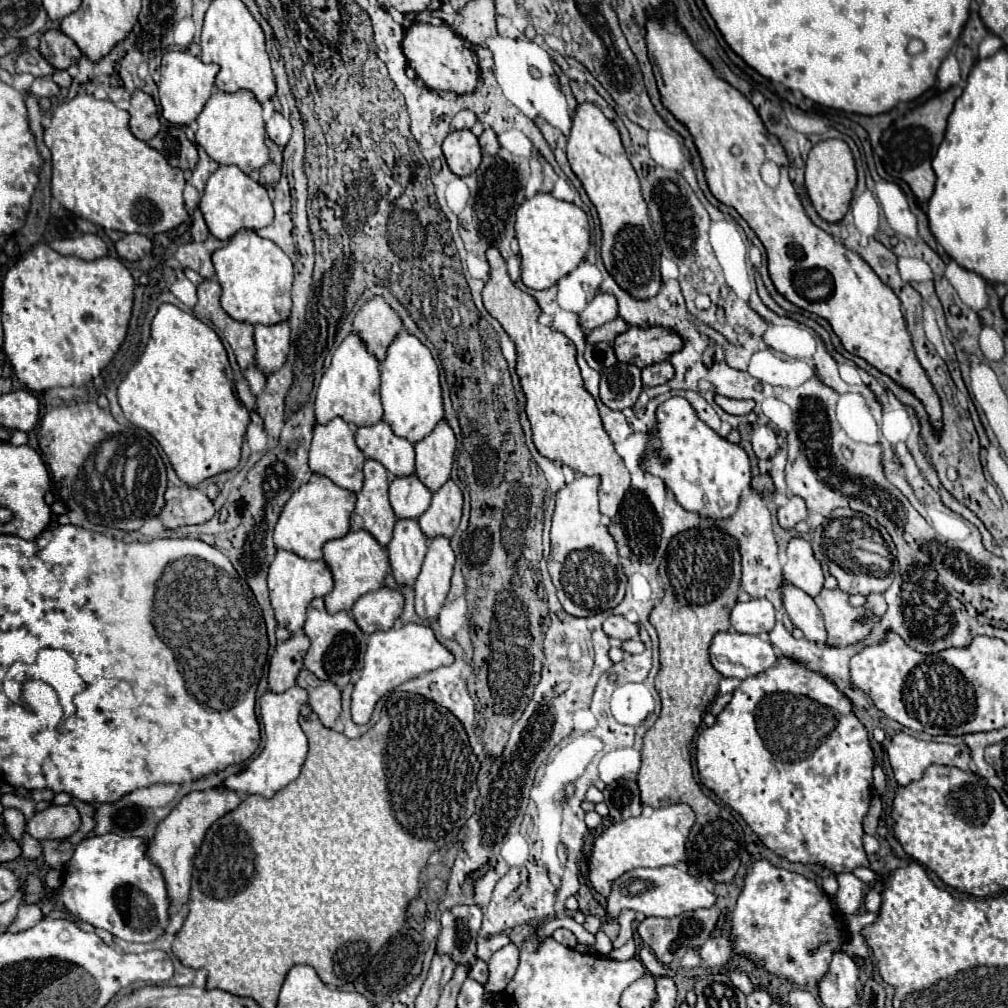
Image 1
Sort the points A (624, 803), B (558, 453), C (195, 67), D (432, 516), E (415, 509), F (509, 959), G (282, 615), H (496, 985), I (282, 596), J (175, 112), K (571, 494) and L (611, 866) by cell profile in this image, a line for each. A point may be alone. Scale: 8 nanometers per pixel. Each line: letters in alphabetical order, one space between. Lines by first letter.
A
B
C J
D
E
F H
G I
K
L

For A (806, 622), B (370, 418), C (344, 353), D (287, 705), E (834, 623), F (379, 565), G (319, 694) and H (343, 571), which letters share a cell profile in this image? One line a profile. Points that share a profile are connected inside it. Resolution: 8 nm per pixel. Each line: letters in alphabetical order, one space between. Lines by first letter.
A
B C
D
E
F H
G

